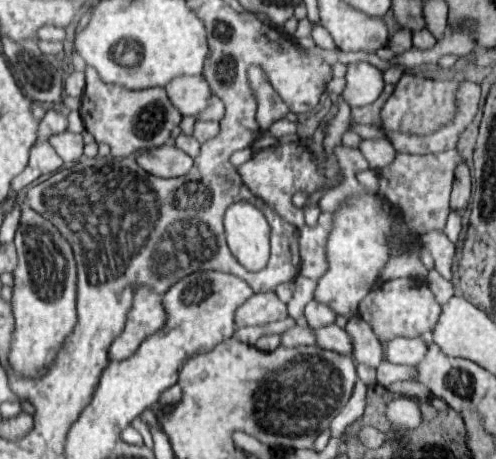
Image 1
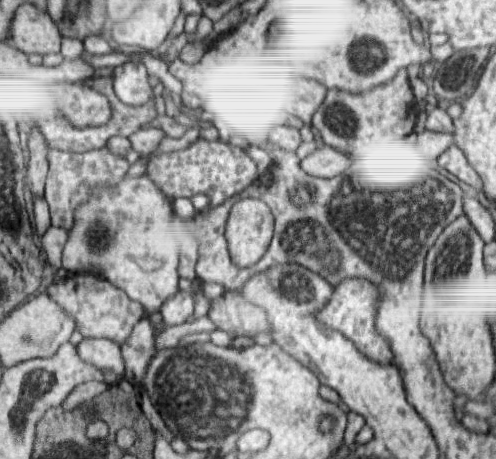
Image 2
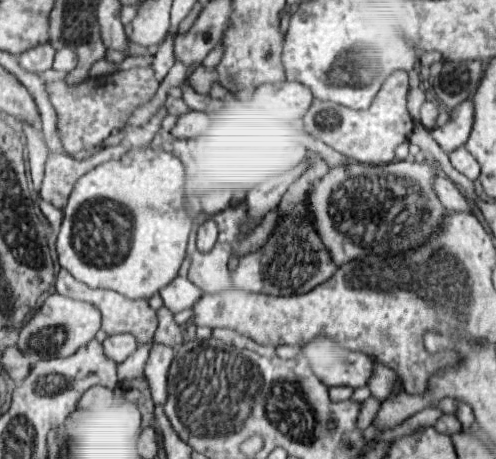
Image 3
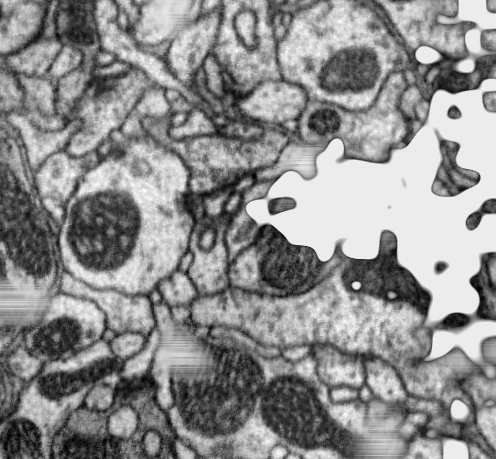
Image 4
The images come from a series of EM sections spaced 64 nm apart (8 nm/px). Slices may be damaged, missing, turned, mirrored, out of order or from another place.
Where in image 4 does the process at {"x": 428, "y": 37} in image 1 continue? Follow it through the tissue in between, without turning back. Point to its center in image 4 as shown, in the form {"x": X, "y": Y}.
{"x": 70, "y": 59}

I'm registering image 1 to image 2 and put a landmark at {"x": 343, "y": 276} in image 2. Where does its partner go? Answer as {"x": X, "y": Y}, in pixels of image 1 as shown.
{"x": 152, "y": 276}

